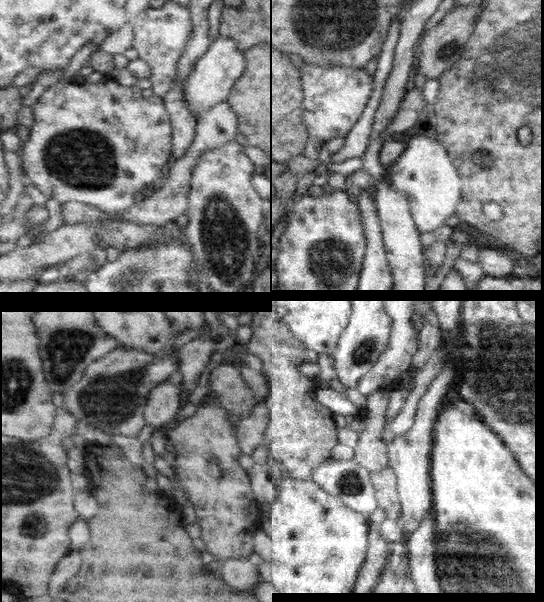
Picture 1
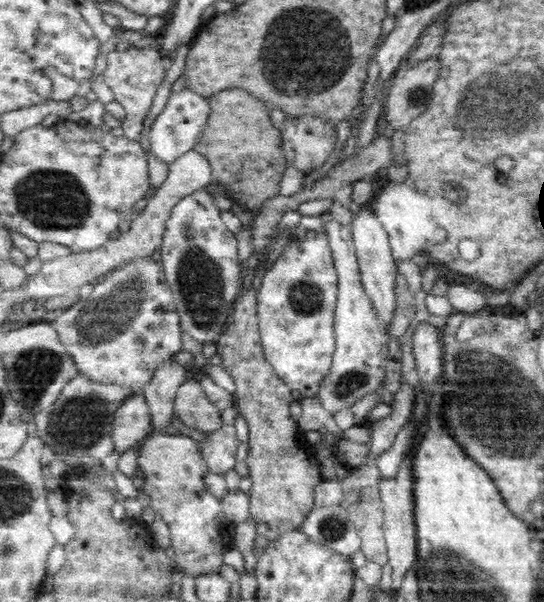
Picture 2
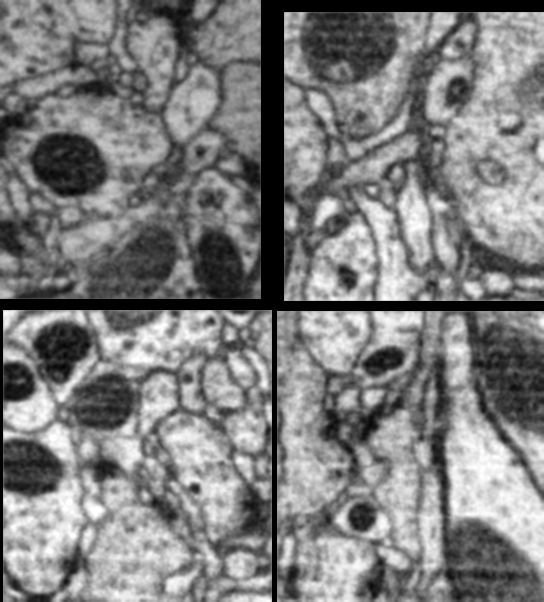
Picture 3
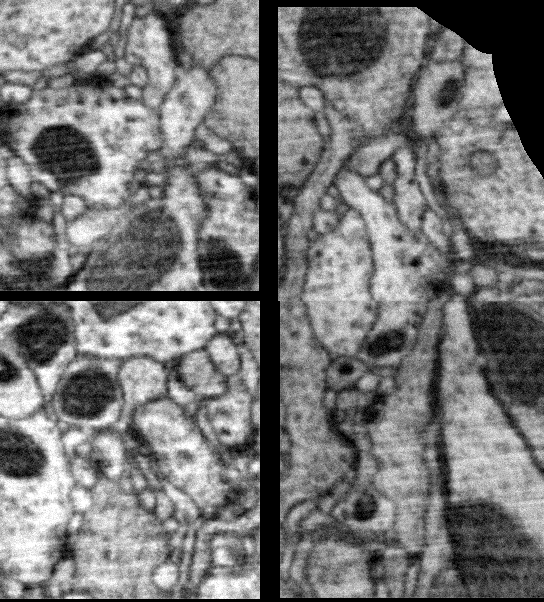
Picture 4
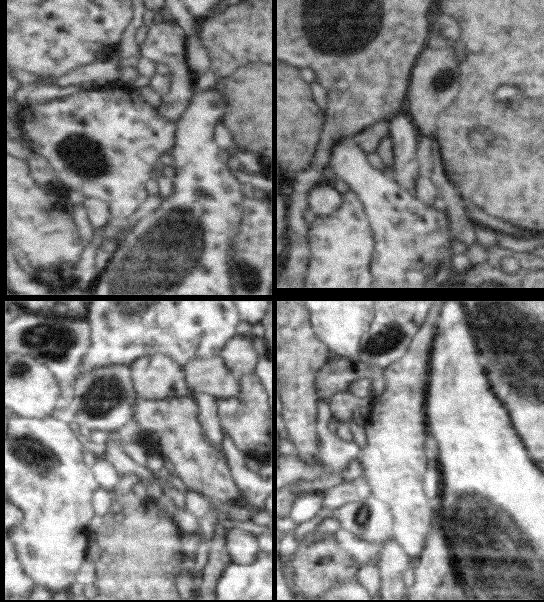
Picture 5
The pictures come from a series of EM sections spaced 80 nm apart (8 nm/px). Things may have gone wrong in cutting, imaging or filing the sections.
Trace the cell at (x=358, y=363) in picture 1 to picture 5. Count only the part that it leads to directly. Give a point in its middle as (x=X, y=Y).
(x=413, y=258)

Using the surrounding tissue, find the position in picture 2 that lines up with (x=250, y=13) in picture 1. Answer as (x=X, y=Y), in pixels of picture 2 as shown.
(x=220, y=52)

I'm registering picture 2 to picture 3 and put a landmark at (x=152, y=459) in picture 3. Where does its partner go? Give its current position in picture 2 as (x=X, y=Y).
(x=123, y=482)

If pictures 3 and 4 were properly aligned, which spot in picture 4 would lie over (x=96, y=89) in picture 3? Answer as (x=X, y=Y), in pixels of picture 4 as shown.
(x=94, y=80)

